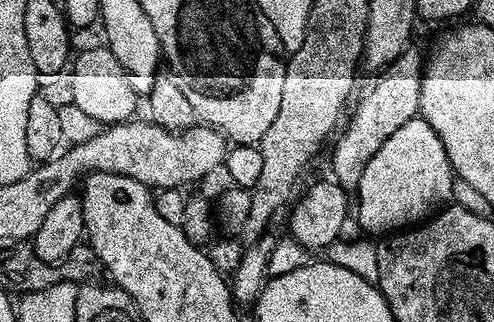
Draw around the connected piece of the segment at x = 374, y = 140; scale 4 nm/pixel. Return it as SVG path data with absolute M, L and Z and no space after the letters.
M408 50L398 56L391 64L382 69L363 88L359 96L359 105L343 132L343 137L335 144L335 157L331 164L335 167L334 179L348 194L358 189L361 178L365 178L365 170L373 158L389 142L389 138L408 120L414 120L420 115L423 99L423 73L425 71L425 56L414 50Z

